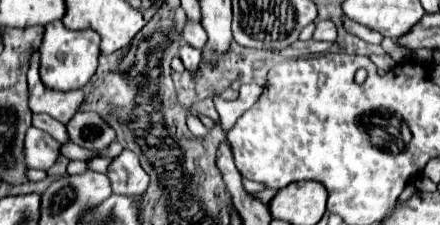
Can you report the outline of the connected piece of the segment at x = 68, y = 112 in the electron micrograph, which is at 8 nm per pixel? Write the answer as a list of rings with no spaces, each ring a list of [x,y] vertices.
[[[38,51],[32,53],[28,69],[28,89],[30,89],[30,109],[34,113],[46,113],[60,123],[68,123],[78,111],[84,99],[82,91],[52,91],[46,89],[38,77]]]

